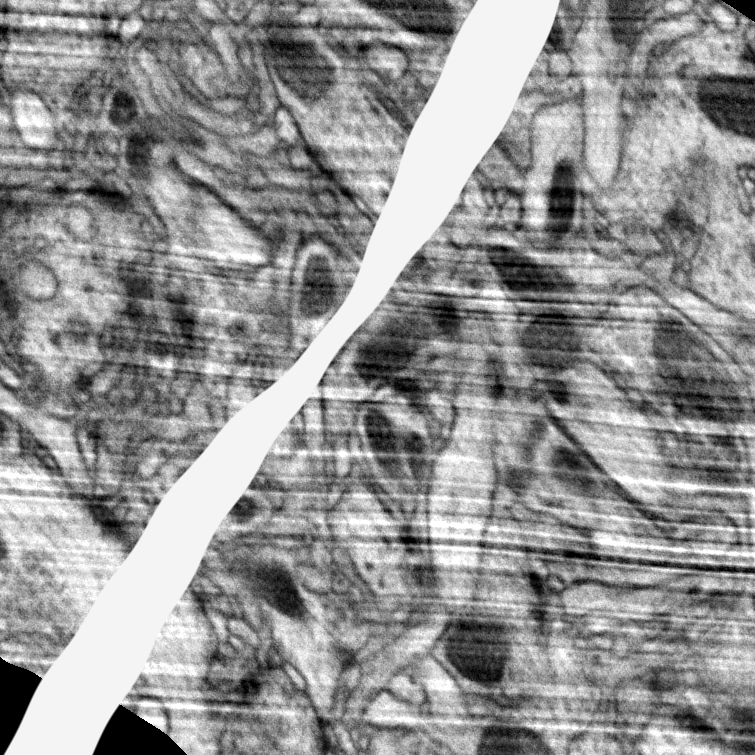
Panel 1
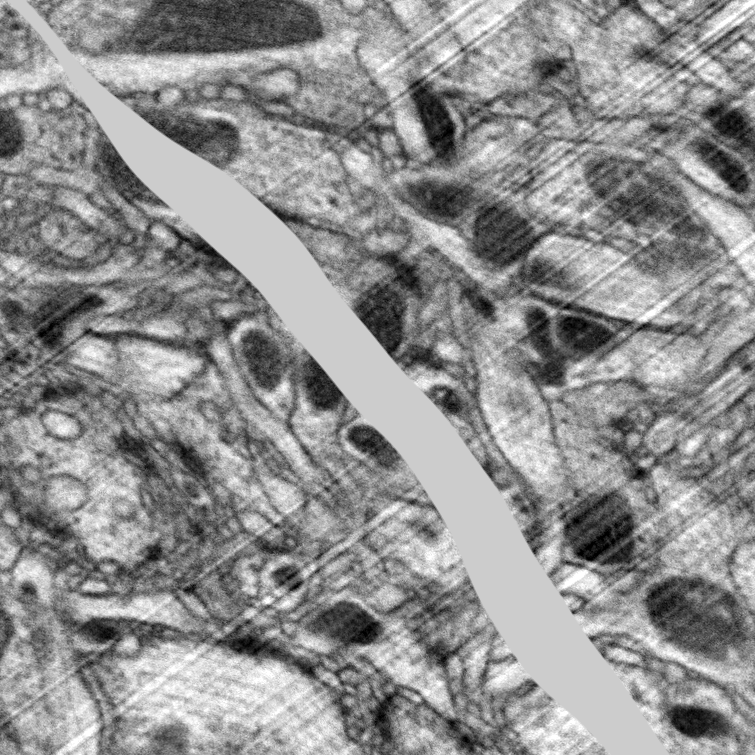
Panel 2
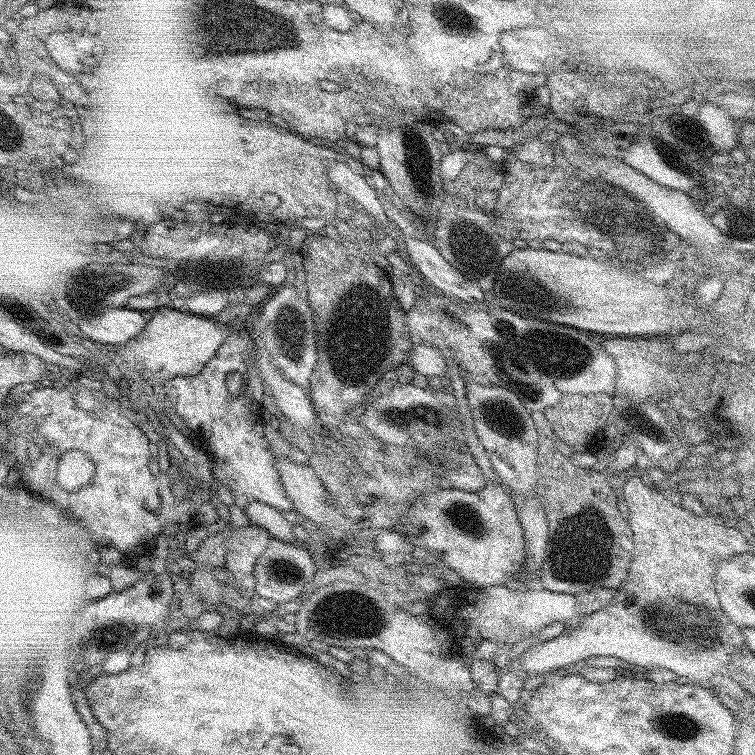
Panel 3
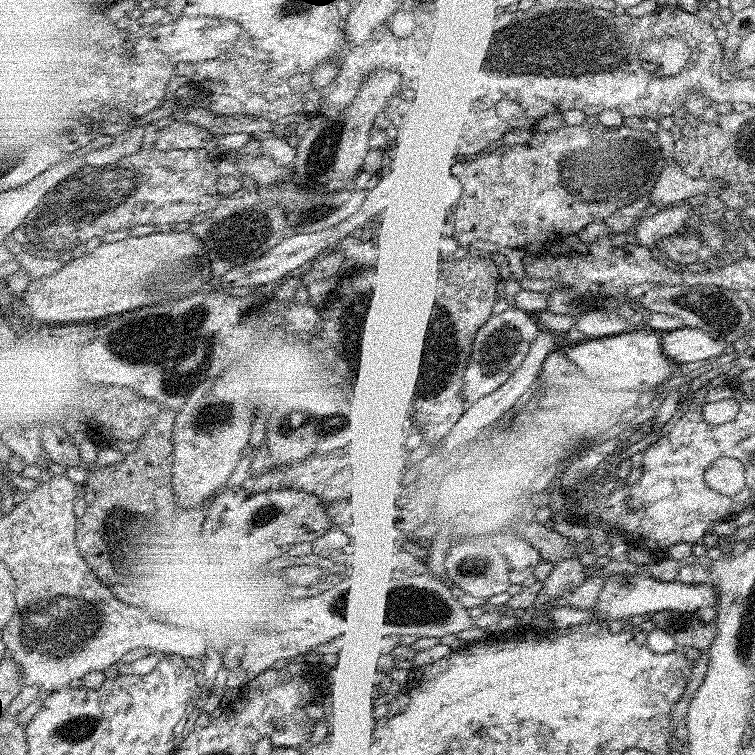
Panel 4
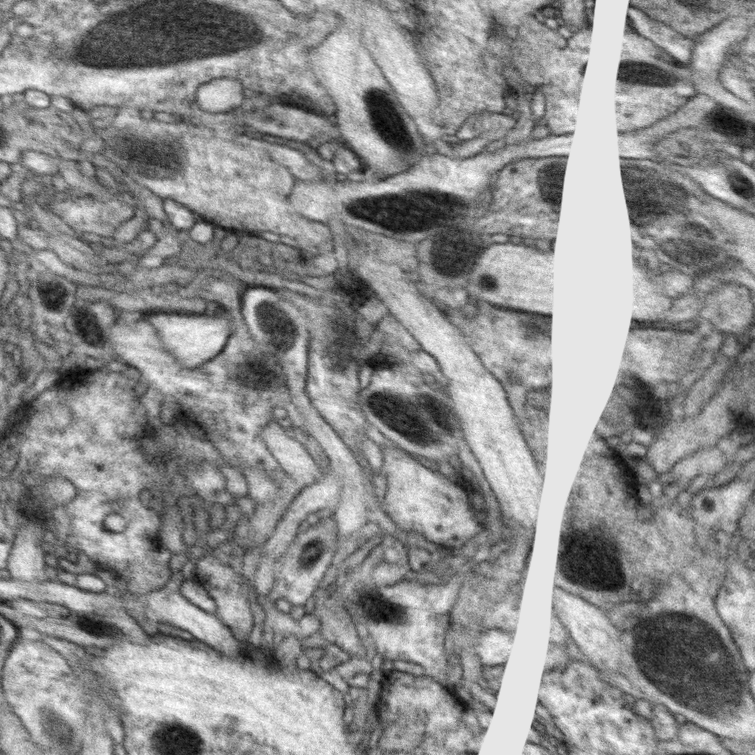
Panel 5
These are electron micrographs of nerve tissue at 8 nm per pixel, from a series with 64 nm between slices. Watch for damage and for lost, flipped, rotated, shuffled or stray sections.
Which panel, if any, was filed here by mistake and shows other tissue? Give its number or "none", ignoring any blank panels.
none

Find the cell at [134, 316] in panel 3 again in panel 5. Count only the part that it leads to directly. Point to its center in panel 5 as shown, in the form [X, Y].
[232, 393]

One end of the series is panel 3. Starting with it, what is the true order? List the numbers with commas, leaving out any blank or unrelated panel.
3, 4, 2, 1, 5

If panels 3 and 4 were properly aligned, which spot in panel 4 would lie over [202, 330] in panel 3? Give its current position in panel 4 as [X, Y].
[603, 350]

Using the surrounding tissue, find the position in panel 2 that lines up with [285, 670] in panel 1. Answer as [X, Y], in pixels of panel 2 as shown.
[401, 694]

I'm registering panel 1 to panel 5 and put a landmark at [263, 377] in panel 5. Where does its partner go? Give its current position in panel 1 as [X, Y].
[275, 320]

